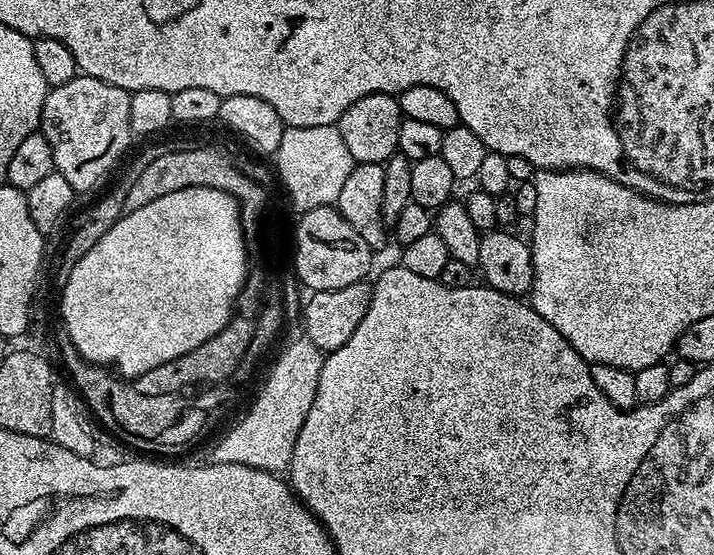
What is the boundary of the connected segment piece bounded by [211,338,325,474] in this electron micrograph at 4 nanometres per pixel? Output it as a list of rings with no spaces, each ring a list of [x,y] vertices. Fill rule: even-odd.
[[[307,338],[299,339],[277,358],[248,413],[217,442],[211,456],[215,463],[245,464],[277,474],[287,469],[294,454],[294,442],[298,442],[298,430],[302,430],[302,422],[310,414],[325,357]]]

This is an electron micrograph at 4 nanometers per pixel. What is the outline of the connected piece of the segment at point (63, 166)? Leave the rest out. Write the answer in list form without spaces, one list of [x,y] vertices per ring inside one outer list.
[[[78,74],[62,86],[49,88],[42,106],[38,131],[54,150],[56,171],[70,182],[77,194],[88,192],[116,163],[134,140],[130,126],[130,98],[132,93],[110,82]]]

